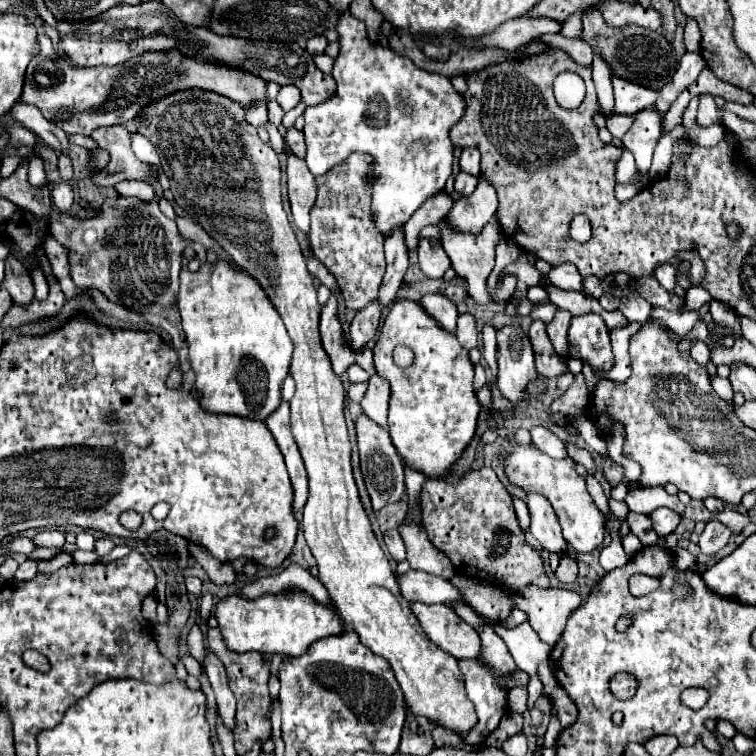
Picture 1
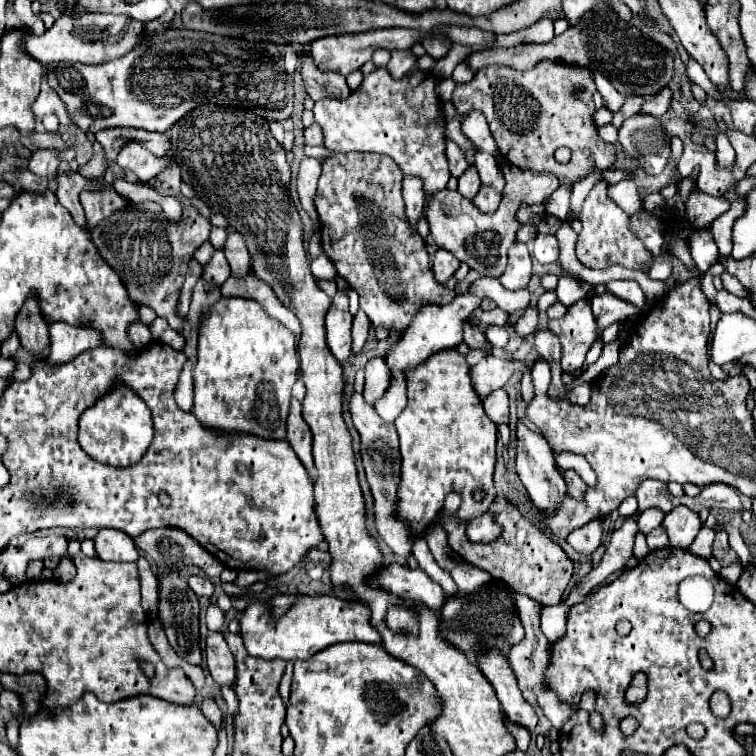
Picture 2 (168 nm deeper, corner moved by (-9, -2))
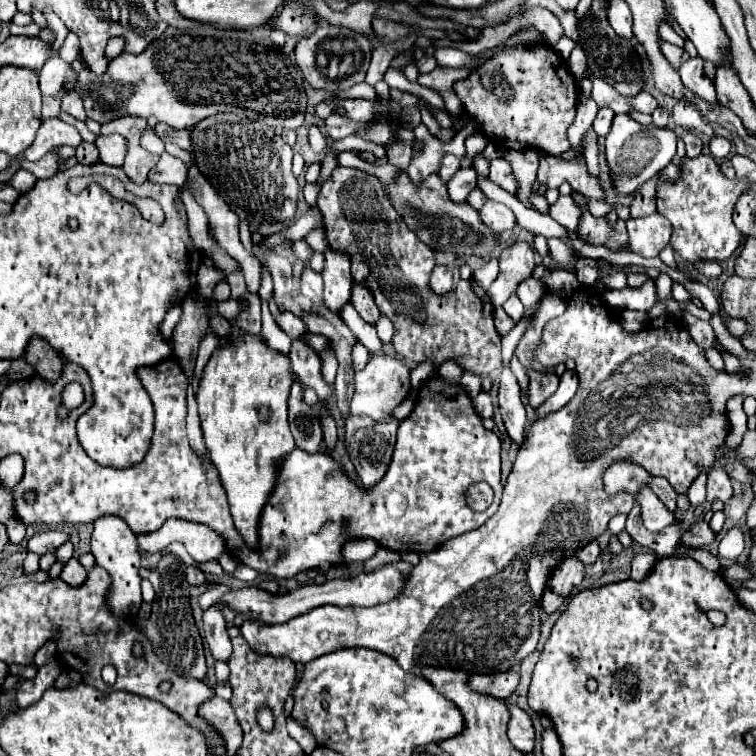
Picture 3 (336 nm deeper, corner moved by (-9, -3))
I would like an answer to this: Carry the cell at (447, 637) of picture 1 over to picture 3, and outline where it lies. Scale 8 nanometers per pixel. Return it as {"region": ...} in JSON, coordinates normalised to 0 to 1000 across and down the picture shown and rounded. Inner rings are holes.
{"region":[[[672,933],[672,940],[675,940],[672,975],[677,985],[690,996],[701,996],[706,991],[706,959],[701,946],[685,933]]]}

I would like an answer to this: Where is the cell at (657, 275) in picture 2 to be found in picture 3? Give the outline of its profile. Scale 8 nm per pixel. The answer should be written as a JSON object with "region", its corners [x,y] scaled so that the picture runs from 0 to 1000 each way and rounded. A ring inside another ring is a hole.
{"region":[[[857,369],[849,380],[844,382],[820,382],[820,385],[802,385],[799,388],[799,401],[807,411],[815,409],[839,409],[839,411],[860,411],[865,401],[870,398],[868,393],[868,374]]]}

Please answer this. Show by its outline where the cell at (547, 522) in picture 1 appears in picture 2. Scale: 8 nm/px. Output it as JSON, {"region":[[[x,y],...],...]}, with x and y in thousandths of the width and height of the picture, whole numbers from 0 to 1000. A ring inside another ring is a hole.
{"region":[[[685,556],[683,579],[685,579],[683,624],[685,624],[688,635],[690,635],[690,640],[696,643],[704,667],[712,675],[720,675],[722,680],[728,680],[728,677],[733,677],[738,672],[738,664],[743,664],[743,659],[749,653],[749,638],[743,632],[741,616],[735,616],[735,611],[733,611],[733,598],[725,590],[722,579],[714,571],[704,571],[690,556]]]}

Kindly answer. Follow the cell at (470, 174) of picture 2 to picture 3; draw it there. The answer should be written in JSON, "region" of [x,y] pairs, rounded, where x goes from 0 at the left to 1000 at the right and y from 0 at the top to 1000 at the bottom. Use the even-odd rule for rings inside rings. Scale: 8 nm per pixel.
{"region":[[[608,224],[595,242],[590,245],[595,253],[595,261],[601,266],[616,266],[622,253],[630,247],[630,226],[627,224]]]}

